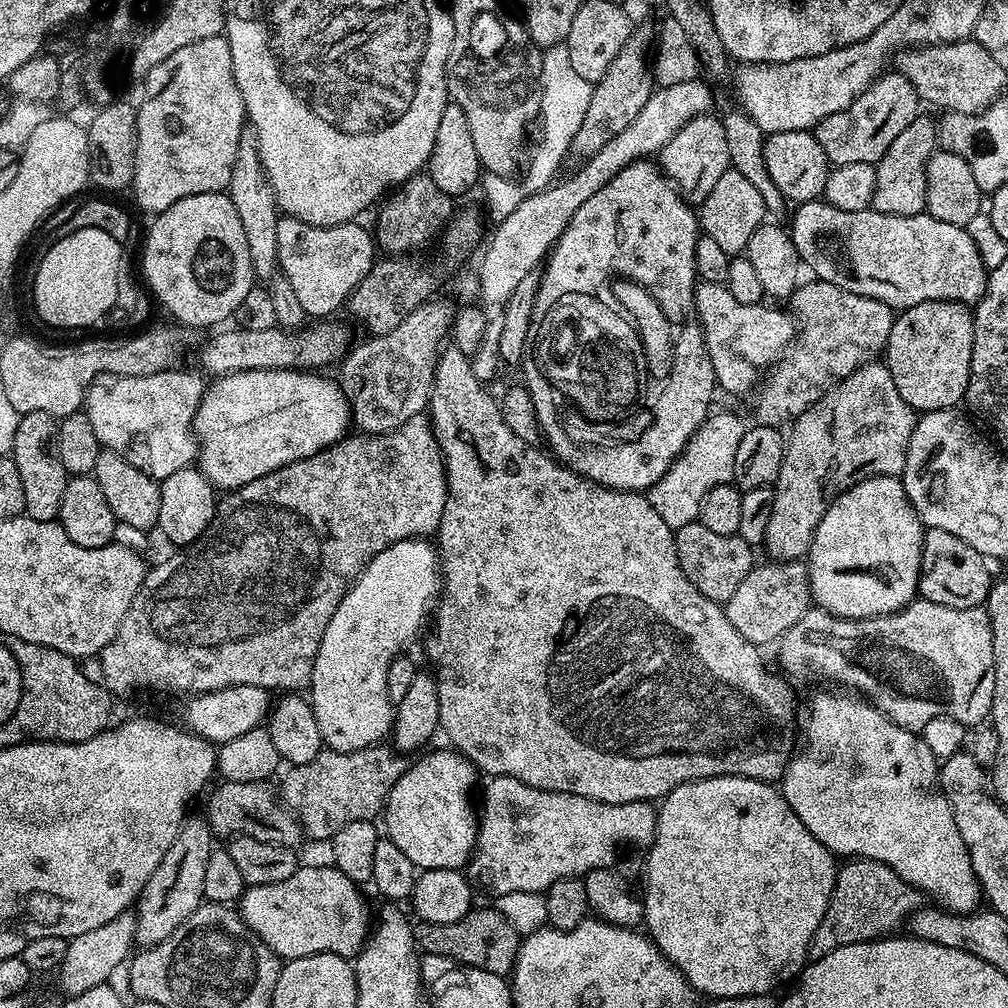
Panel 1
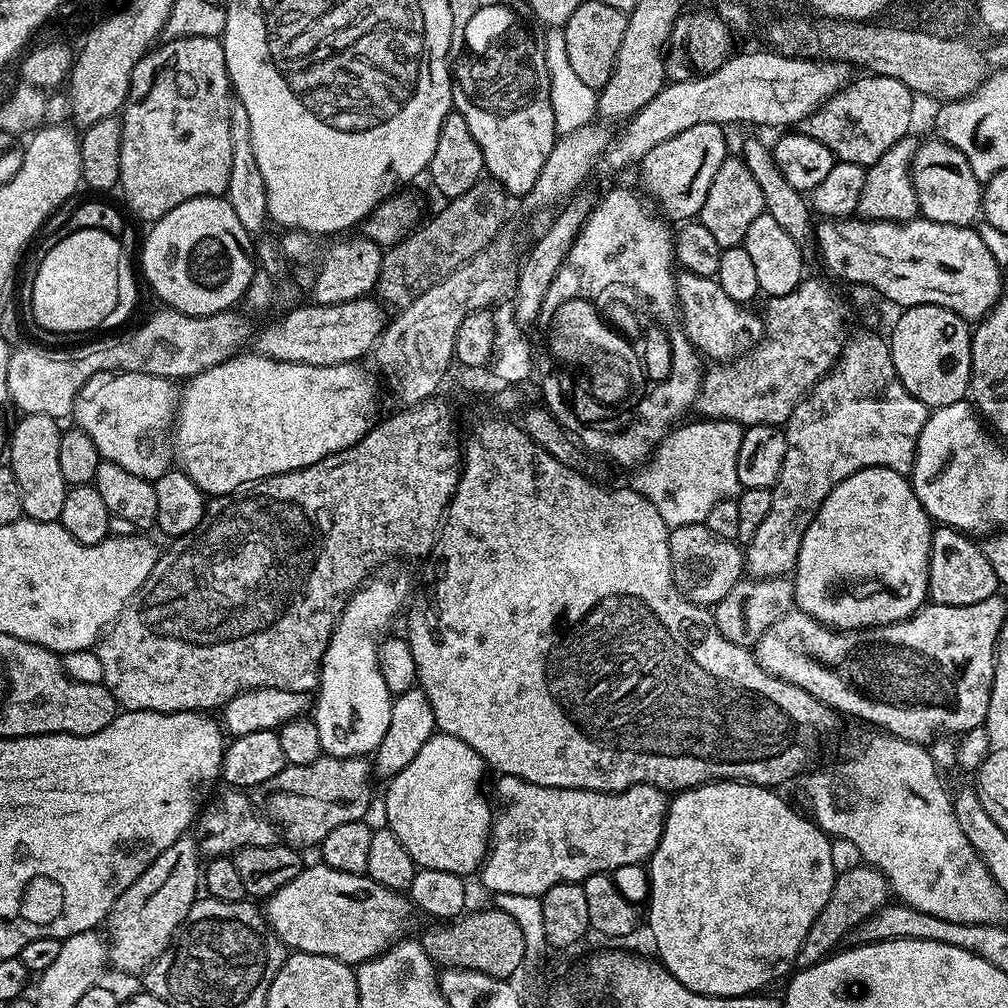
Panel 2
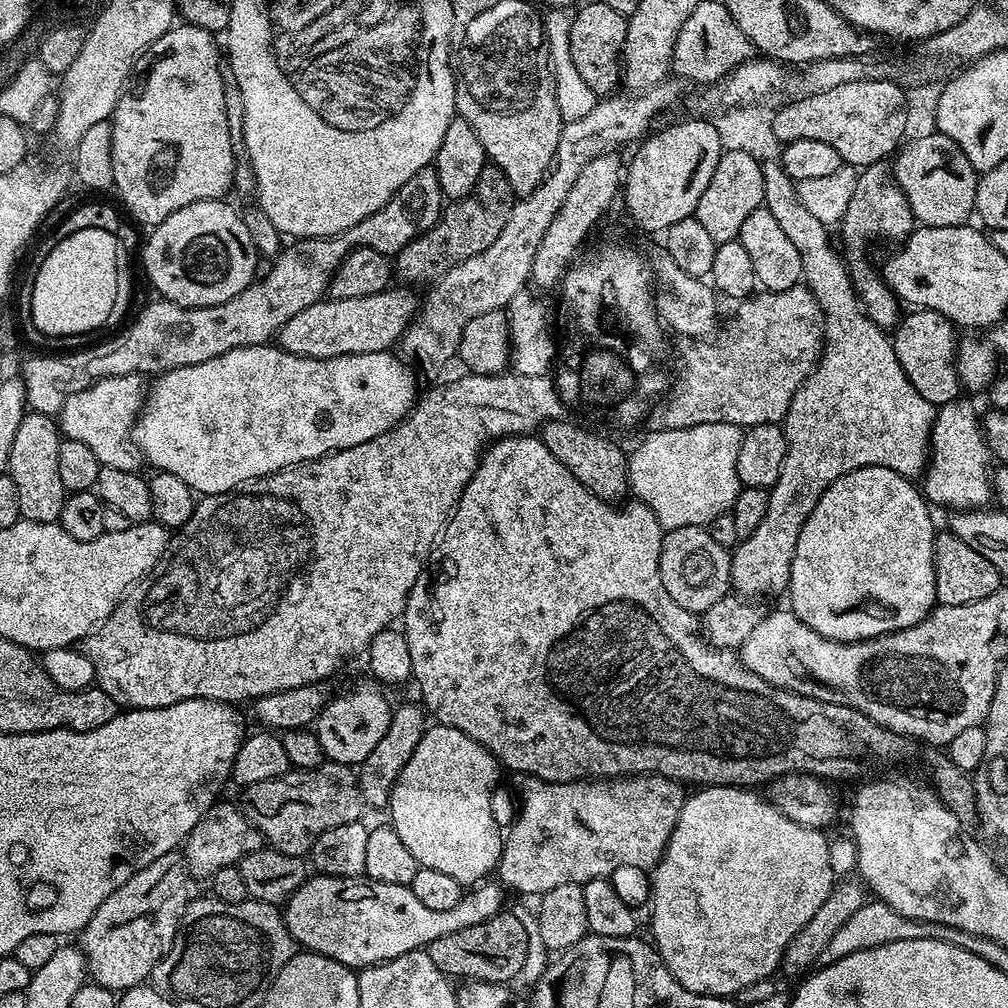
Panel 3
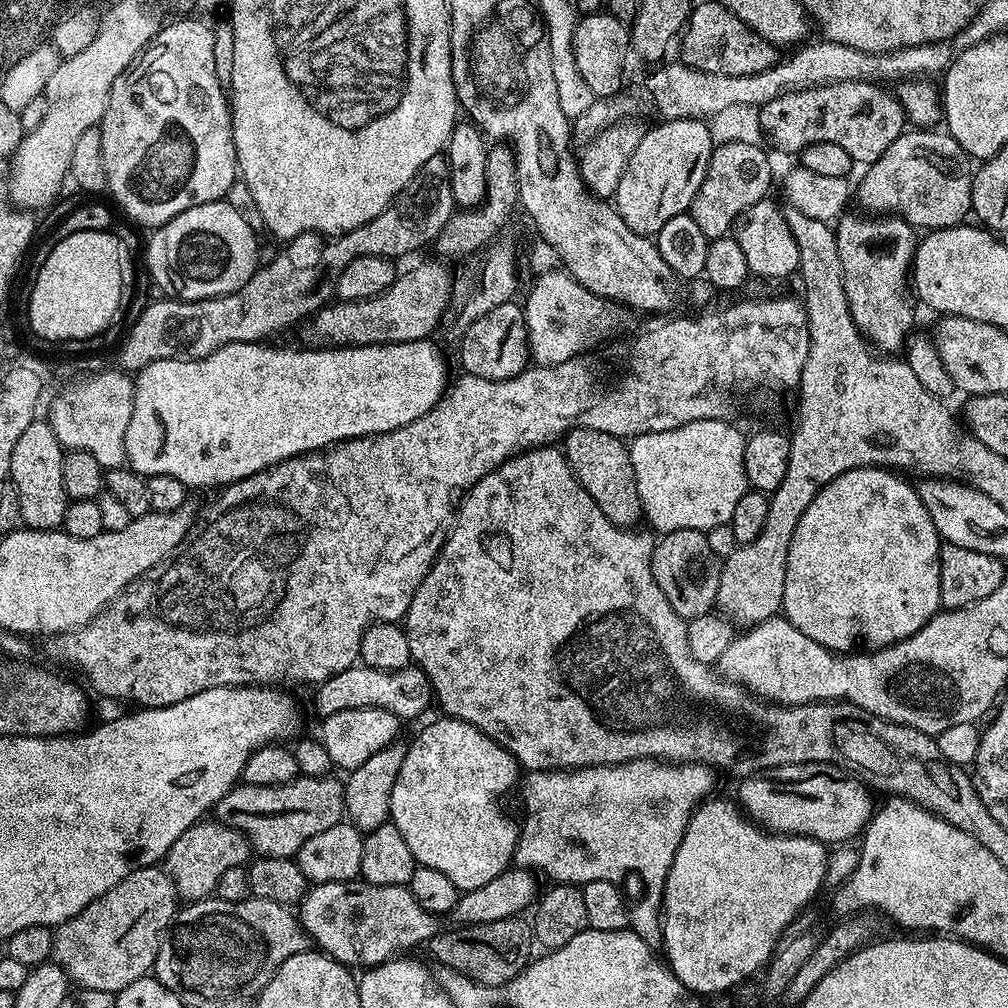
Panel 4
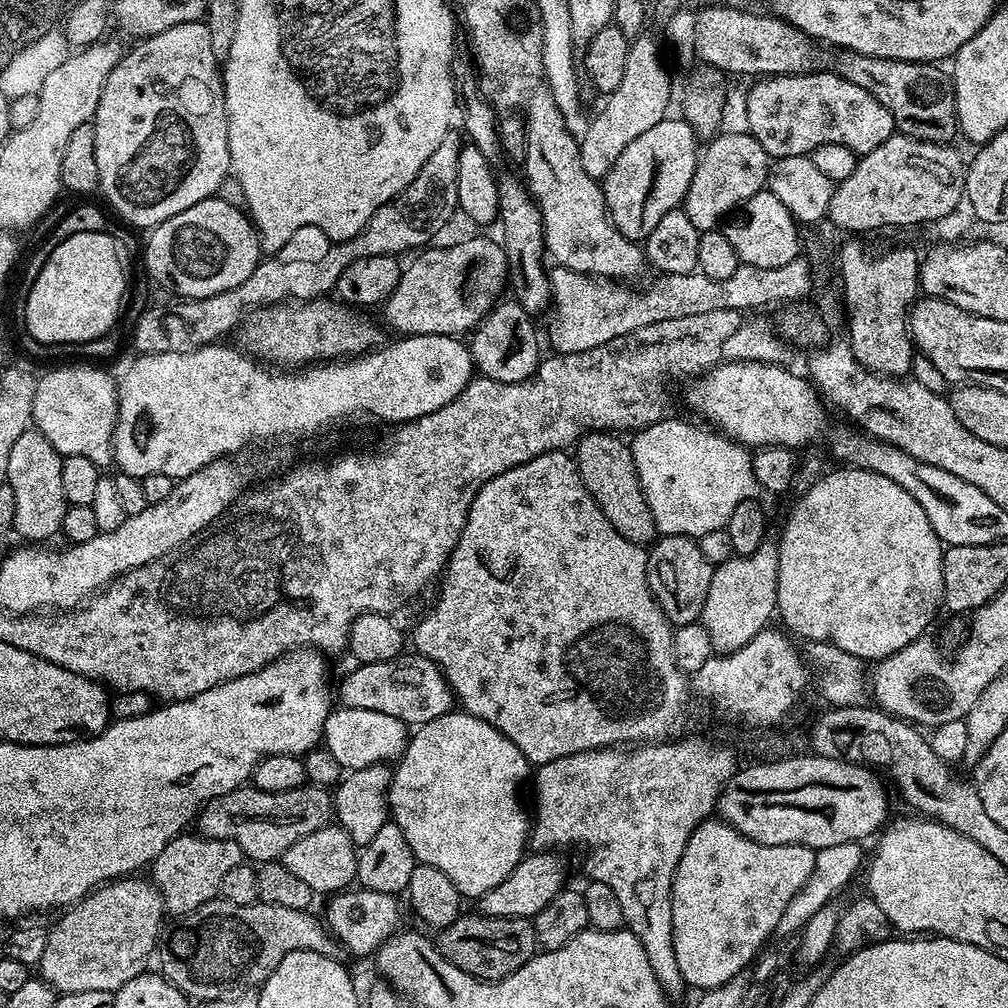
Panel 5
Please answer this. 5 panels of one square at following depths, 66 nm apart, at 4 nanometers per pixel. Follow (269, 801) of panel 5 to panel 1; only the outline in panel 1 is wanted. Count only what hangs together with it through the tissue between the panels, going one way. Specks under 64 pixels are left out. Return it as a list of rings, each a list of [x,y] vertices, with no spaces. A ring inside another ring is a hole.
[[[384,742],[353,752],[321,750],[310,762],[289,767],[278,792],[300,821],[301,829],[316,840],[328,842],[350,822],[375,821],[384,811],[394,782],[402,778],[408,765],[399,751]]]

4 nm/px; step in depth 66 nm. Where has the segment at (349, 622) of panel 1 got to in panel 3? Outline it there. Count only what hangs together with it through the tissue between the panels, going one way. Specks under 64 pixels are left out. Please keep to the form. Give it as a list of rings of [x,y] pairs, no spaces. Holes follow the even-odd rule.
[[[360,688],[357,692],[348,692],[345,696],[333,695],[314,724],[316,737],[325,757],[334,764],[358,766],[378,746],[386,726],[390,726],[393,705],[380,692],[372,688]]]

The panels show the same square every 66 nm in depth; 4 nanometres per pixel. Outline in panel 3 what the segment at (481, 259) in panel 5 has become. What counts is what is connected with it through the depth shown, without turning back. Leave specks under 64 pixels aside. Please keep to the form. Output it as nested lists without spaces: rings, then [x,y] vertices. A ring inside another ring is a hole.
[[[389,286],[378,294],[366,294],[366,298],[325,298],[314,302],[314,306],[306,306],[281,326],[279,347],[290,354],[319,360],[391,349],[391,344],[395,340],[397,343],[416,319],[418,296],[416,300],[412,292],[415,291],[408,286]]]

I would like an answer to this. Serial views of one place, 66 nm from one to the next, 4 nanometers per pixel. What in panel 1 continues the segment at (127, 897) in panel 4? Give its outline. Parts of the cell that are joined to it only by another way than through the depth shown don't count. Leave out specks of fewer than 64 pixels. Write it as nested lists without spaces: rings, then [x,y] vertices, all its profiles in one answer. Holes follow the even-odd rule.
[[[189,815],[180,827],[178,838],[166,850],[166,858],[162,858],[160,865],[150,874],[146,886],[140,892],[136,914],[135,943],[140,946],[151,946],[162,943],[178,926],[198,910],[200,904],[205,903],[202,881],[206,875],[206,862],[214,850],[214,833],[207,819],[203,815]]]

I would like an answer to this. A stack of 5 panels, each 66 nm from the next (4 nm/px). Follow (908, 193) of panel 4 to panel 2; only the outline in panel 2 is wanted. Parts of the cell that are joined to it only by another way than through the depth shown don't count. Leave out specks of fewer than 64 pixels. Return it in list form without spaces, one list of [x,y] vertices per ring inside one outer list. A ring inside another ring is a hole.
[[[931,138],[917,147],[912,159],[912,181],[916,191],[916,201],[920,216],[925,220],[942,222],[950,226],[966,228],[977,223],[980,211],[982,182],[974,178],[970,162],[954,146],[945,140]],[[976,220],[976,221],[975,221]]]

